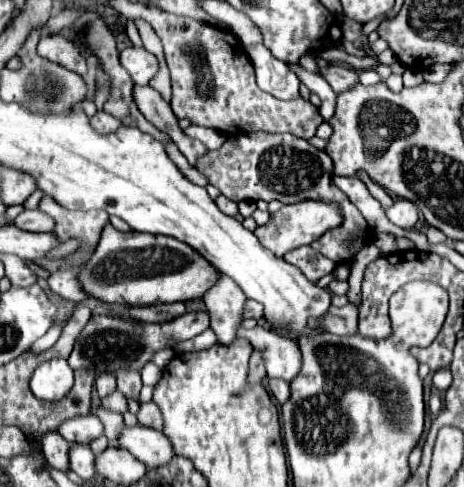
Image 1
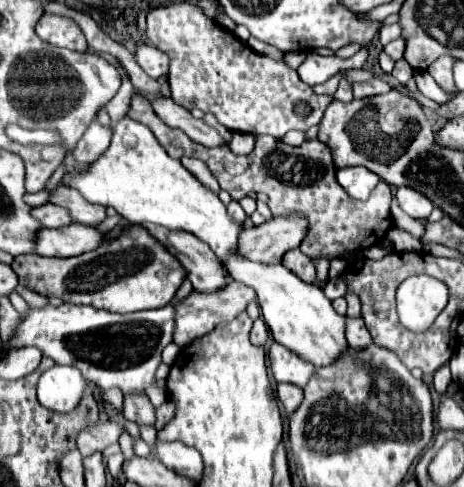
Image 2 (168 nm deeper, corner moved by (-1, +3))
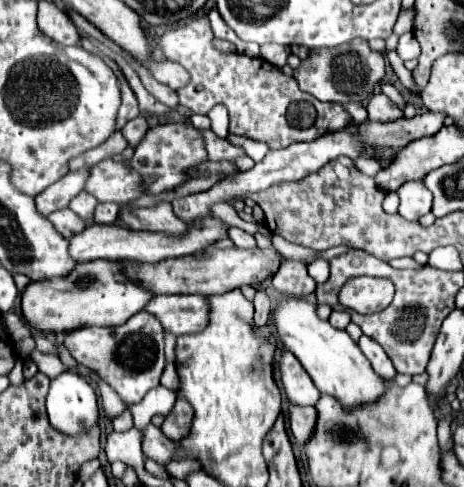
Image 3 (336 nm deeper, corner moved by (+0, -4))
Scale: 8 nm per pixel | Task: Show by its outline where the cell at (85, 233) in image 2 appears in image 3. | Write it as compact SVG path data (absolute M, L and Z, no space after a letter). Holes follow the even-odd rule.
M210 216L210 220L214 220L214 224L202 224L202 228L194 228L194 224L190 224L190 236L178 236L178 240L174 240L174 236L162 236L162 232L160 234L134 232L130 228L116 226L116 224L108 224L108 226L90 224L84 232L70 238L70 256L78 262L88 262L88 260L96 260L96 258L104 258L104 260L128 258L128 260L138 260L138 262L160 262L166 258L196 254L196 252L204 250L206 246L212 246L212 244L228 238L230 226L214 216Z

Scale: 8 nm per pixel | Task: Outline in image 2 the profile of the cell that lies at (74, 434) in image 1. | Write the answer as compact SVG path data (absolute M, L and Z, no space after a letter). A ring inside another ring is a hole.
M109 419L99 421L95 425L89 425L87 429L83 429L83 433L79 433L79 437L75 437L77 449L81 451L83 457L87 457L95 451L103 451L105 447L117 443L119 433L121 433L119 423L109 421Z

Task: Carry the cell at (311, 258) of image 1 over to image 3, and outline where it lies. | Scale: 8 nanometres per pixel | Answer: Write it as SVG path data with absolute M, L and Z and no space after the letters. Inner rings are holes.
M286 260L278 272L272 276L272 286L282 294L286 292L286 296L294 296L294 298L304 298L310 296L316 288L316 282L308 276L306 266L302 262L292 262Z

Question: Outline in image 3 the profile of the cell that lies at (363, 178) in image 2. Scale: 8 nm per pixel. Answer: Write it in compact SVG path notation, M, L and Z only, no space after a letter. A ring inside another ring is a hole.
M362 156L358 160L354 160L358 170L368 174L368 176L376 176L378 168L382 168L382 160L378 160L378 156Z

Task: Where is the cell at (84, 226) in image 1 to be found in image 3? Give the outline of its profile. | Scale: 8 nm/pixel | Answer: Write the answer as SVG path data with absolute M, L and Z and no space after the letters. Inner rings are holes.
M80 192L80 194L72 200L70 208L72 208L74 212L78 212L78 216L82 216L82 220L86 220L86 222L90 224L90 222L92 222L92 212L94 212L96 204L98 204L98 200L96 200L94 196L90 196L88 192Z

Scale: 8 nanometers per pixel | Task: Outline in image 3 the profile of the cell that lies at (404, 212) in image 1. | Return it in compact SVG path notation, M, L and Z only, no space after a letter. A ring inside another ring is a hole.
M406 182L398 188L400 196L400 208L398 212L406 220L418 220L420 216L428 214L432 208L432 196L430 190L422 182Z

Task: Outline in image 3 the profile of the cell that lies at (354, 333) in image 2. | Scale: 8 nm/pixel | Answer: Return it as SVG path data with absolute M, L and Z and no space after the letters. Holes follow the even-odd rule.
M362 336L360 342L358 342L358 346L360 346L360 350L364 352L364 356L370 360L370 364L374 366L376 374L380 374L380 376L386 378L386 380L394 380L394 378L396 378L398 372L396 372L394 364L390 362L390 358L386 356L386 352L378 346L378 342L374 342L374 340L368 338L368 336Z

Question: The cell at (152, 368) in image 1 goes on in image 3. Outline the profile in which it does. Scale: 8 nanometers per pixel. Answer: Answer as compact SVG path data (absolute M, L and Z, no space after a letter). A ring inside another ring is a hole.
M168 364L164 374L162 374L162 386L178 392L178 374L176 374L176 366L174 364Z

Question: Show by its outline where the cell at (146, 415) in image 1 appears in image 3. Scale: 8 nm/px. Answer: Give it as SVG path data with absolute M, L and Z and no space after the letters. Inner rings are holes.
M178 398L172 412L164 418L162 432L174 442L182 440L182 436L186 436L186 432L190 432L192 418L194 418L194 408L190 408L190 404L186 404L186 400Z

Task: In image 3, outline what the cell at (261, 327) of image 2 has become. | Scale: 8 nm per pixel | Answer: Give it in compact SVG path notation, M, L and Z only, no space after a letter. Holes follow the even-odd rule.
M258 288L258 290L256 290L256 296L254 296L254 308L256 308L256 314L254 314L254 326L256 326L256 328L266 326L268 316L270 316L270 310L272 310L272 300L270 300L270 296L266 294L264 288Z

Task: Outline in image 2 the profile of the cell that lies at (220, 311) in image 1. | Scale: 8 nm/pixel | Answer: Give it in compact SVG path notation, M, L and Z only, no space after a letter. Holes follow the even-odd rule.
M143 225L155 239L163 241L163 245L181 261L181 265L189 271L189 281L193 283L193 289L197 293L215 293L219 289L223 289L225 285L231 283L231 275L227 273L227 269L221 265L221 261L215 257L215 253L211 253L211 249L199 241L197 237L193 237L191 233L185 231L169 231L167 227L161 225Z

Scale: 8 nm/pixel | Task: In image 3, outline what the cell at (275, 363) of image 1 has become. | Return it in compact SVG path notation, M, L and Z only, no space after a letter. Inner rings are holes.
M284 352L280 360L280 376L286 396L292 404L316 406L316 402L320 400L320 392L292 352Z

